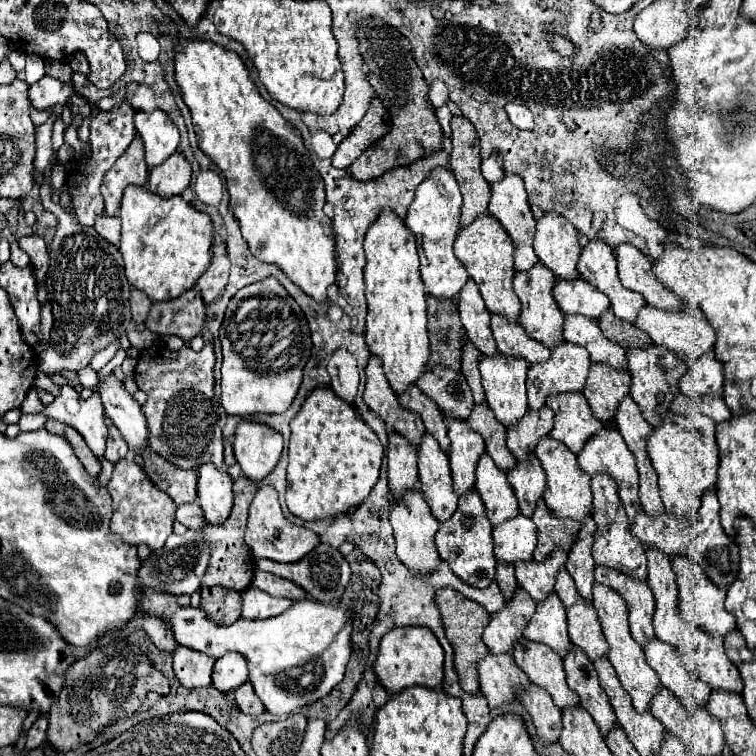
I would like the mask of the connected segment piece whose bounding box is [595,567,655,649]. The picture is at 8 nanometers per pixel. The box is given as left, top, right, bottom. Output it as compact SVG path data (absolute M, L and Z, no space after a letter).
M597 567L595 569L595 583L607 585L613 591L617 591L629 611L629 631L633 639L645 649L645 645L655 637L653 633L653 611L655 611L655 597L645 581L635 581L627 575L621 575L615 569L609 567Z

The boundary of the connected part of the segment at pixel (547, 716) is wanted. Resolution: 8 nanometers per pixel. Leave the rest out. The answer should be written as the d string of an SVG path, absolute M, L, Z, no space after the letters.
M531 685L519 693L519 701L529 711L537 729L537 739L543 743L555 743L561 735L561 711L551 703L551 695L545 689Z

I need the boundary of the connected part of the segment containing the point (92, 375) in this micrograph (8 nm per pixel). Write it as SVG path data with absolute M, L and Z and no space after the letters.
M85 367L77 373L79 377L79 385L81 387L89 387L89 389L95 389L97 387L97 373L91 369L91 367Z

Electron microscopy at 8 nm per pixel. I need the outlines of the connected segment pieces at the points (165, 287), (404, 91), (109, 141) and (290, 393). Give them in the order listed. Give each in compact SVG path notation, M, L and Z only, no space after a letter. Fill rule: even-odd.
M129 185L125 189L125 193L123 193L119 217L123 221L123 233L121 233L119 251L121 251L123 259L125 259L125 275L127 275L129 283L135 289L141 289L153 301L175 299L183 291L189 291L197 283L197 279L203 275L203 271L209 267L213 231L215 231L213 223L211 223L211 217L207 213L203 213L203 211L197 211L183 197L163 199L163 197L147 191L145 187Z
M367 19L361 23L359 31L357 31L357 37L359 37L359 49L361 49L361 55L365 59L365 65L367 65L367 77L369 77L369 83L371 87L375 89L377 97L385 103L385 107L389 109L389 115L391 115L391 131L375 145L375 147L369 147L351 167L349 167L349 173L355 181L371 181L371 179L377 179L379 175L395 169L395 167L403 167L403 165L411 165L427 155L433 155L437 151L443 149L443 131L437 123L437 117L433 113L433 107L431 103L427 101L427 81L423 79L417 63L413 61L413 55L411 55L411 43L399 33L395 31L393 27L389 27L387 23L383 23L381 19Z
M123 101L119 107L113 107L111 111L99 111L95 117L91 117L91 127L89 127L91 129L91 137L89 137L91 155L83 163L83 171L79 171L78 160L74 160L67 167L67 193L73 199L79 223L83 223L85 227L93 227L95 219L99 215L103 215L103 197L99 191L101 179L111 169L111 165L125 153L129 143L133 141L133 137L135 137L133 115L135 115L135 109L127 101ZM79 173L81 173L81 177L79 177Z
M267 277L263 281L251 283L239 289L229 307L225 311L225 319L221 325L221 347L223 347L223 365L221 365L221 405L229 415L245 417L255 413L283 413L291 405L297 389L301 385L303 367L311 355L311 333L307 319L295 299L283 289L283 285L275 277ZM247 299L257 299L259 307L253 309L245 321L239 323L239 307Z

